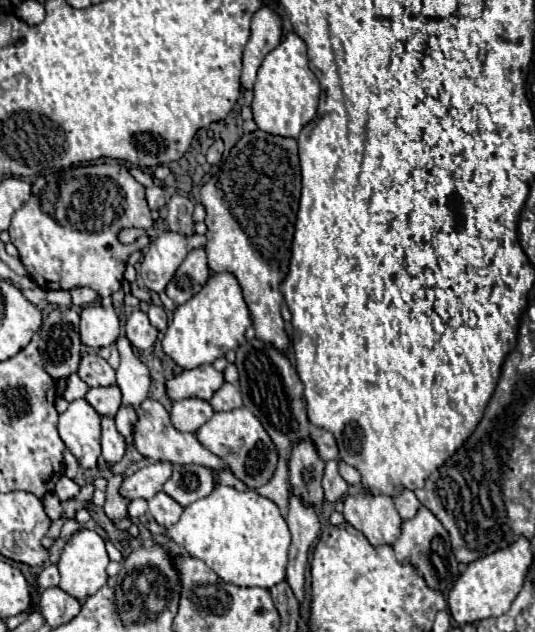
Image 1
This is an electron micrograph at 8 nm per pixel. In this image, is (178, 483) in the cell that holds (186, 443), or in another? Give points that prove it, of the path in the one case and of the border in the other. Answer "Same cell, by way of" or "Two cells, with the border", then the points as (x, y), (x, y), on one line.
Two cells, with the border (174, 465), (198, 464), (201, 466), (205, 466), (205, 468), (210, 468), (212, 471), (215, 472)

